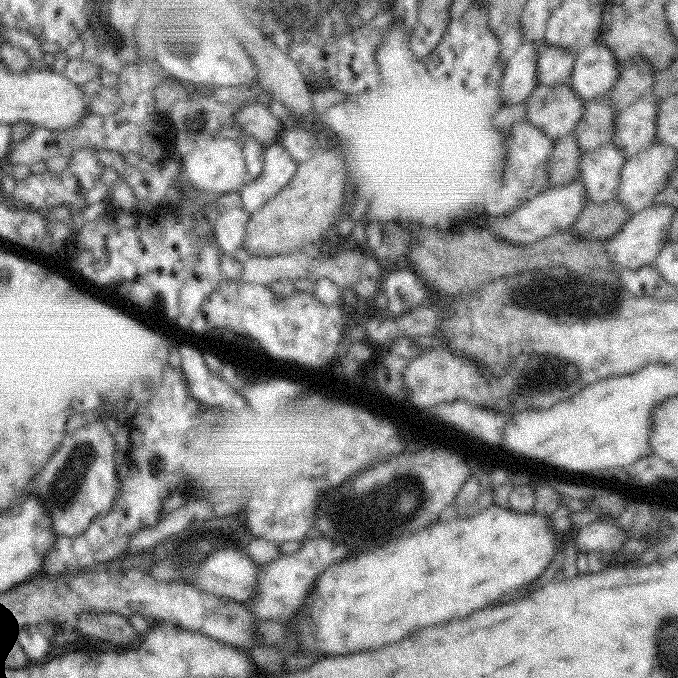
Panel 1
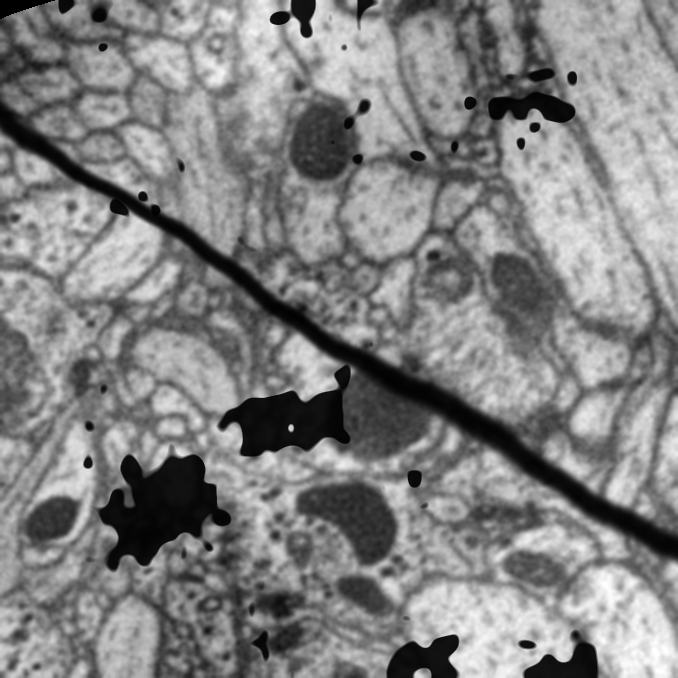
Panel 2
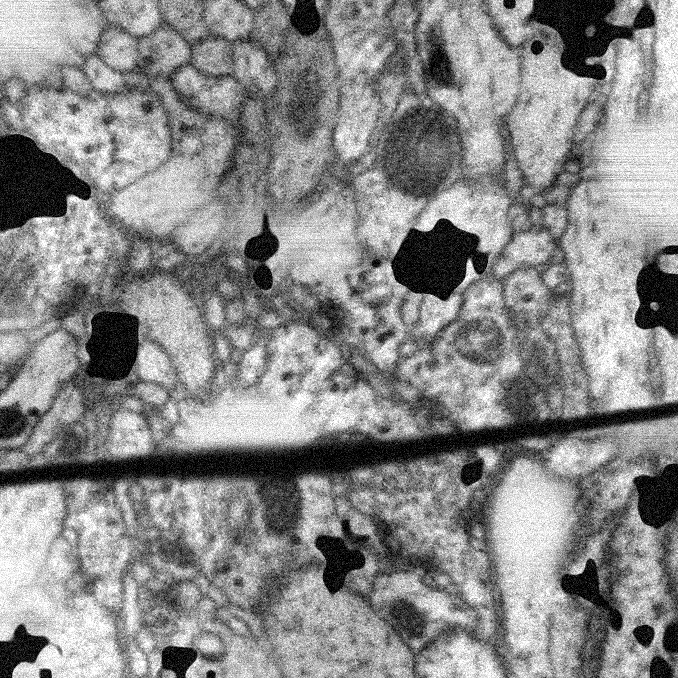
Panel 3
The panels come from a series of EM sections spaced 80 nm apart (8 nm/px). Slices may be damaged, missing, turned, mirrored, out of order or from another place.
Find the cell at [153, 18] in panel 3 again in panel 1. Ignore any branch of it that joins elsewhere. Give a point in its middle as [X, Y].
[596, 70]

